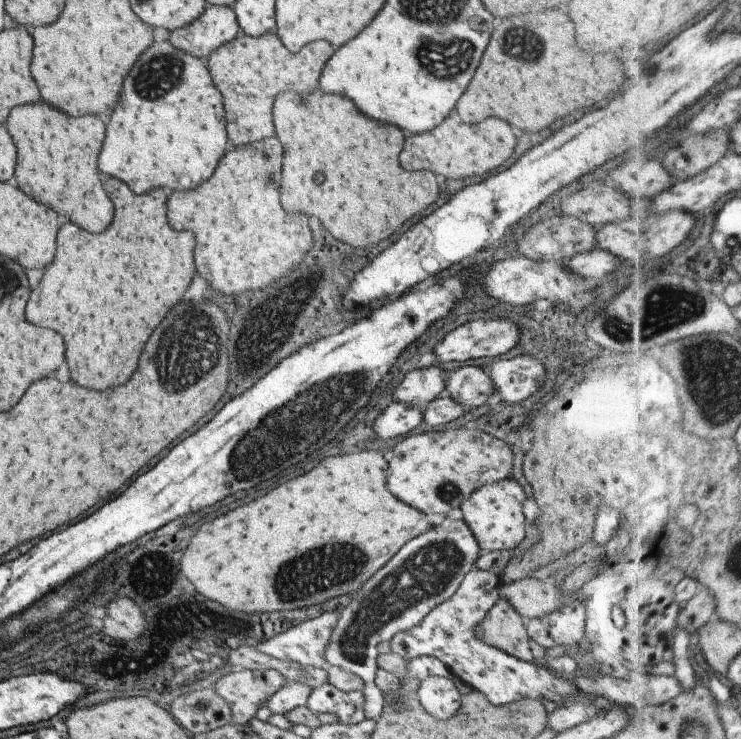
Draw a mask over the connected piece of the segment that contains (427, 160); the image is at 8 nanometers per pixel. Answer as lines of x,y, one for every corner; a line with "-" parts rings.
449,116
438,128
434,128
434,132
406,138
404,150
400,154
400,164
406,170
430,170
442,174
444,178
466,180
484,176
502,166
514,154
516,141
512,128
494,117
482,120
480,124
474,124
474,128
470,128
458,118

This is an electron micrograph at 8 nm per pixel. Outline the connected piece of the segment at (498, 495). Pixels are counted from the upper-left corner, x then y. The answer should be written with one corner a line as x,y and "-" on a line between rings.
512,477
484,485
466,497
460,509
463,519
478,541
481,554
493,550
512,550
525,539
527,524
522,513
524,500
524,489

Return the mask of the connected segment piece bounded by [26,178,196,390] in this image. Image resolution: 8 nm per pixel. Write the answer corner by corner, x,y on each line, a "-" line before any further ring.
108,178
108,196
116,208
116,216
110,228
102,234
88,234
76,224
62,226
58,232
56,258
46,268
42,284
32,290
26,306
26,320
30,324
52,328
64,336
70,378
78,386
86,386
92,390
122,386
130,380
150,334
164,320
170,308
184,298
196,272
192,256
196,246
194,234
174,232
170,228
166,220
168,196
162,188
148,192
146,196
136,196
120,180

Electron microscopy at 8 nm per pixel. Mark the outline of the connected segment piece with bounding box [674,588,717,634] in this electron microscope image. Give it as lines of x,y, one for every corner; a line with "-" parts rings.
705,588
701,595
696,595
685,608
677,612
674,617
680,618
680,627
694,634
700,633
717,612
717,598
710,589

